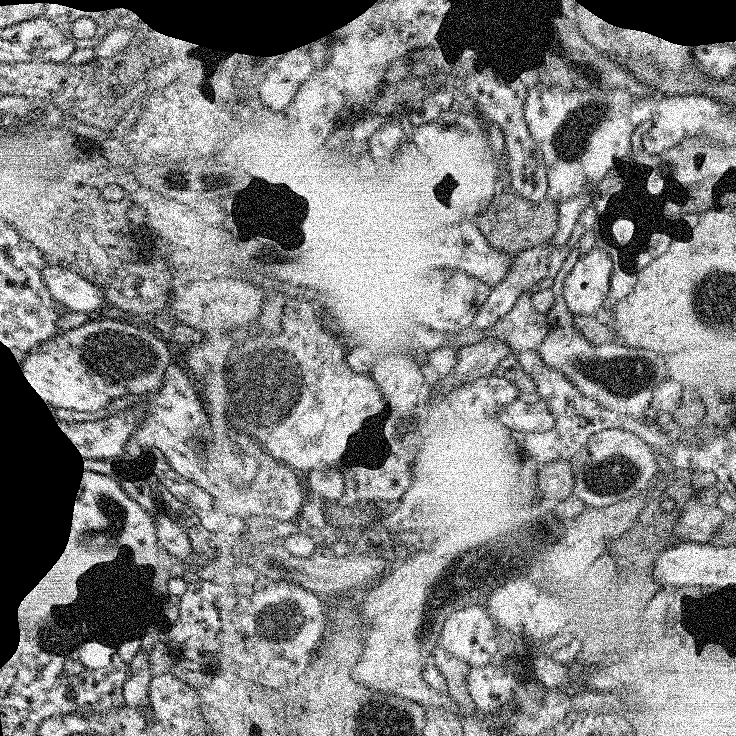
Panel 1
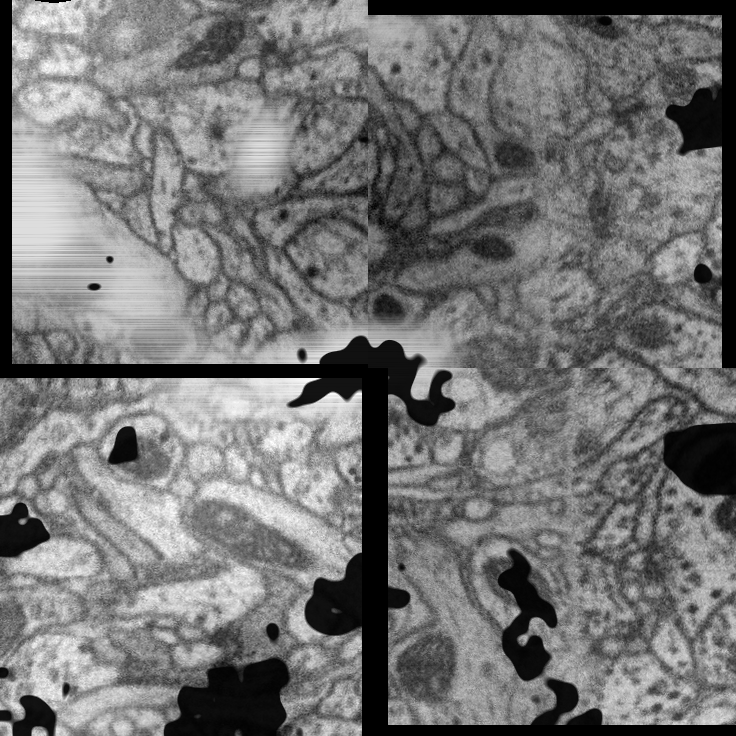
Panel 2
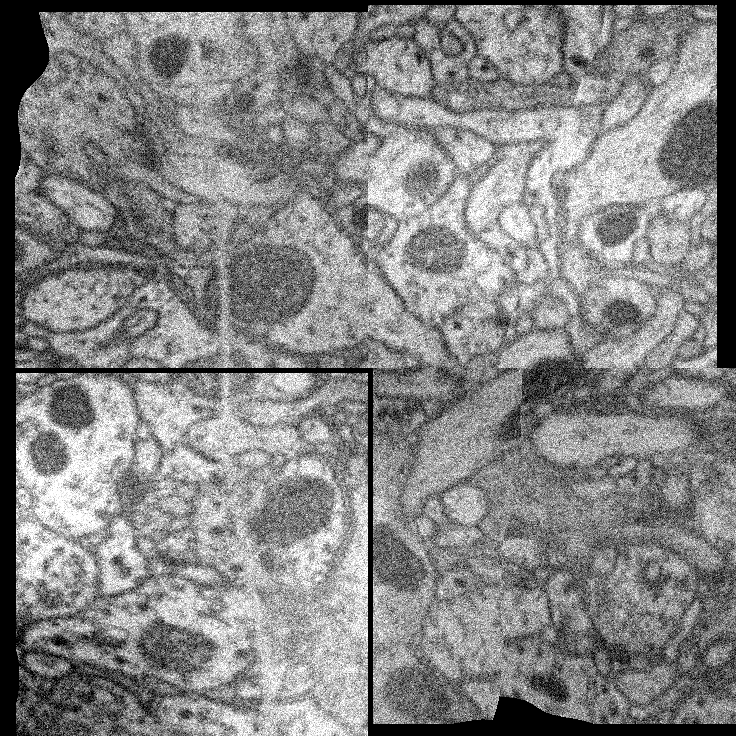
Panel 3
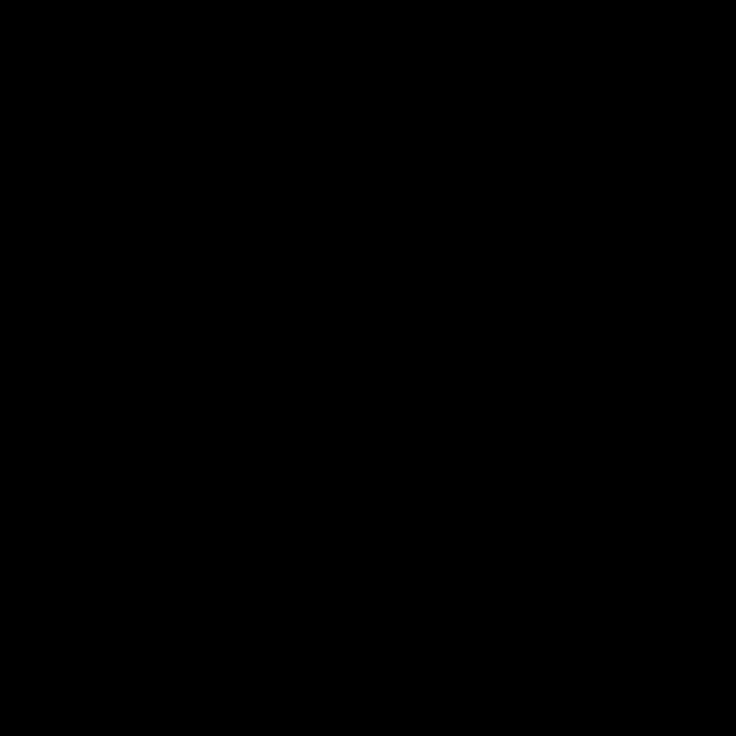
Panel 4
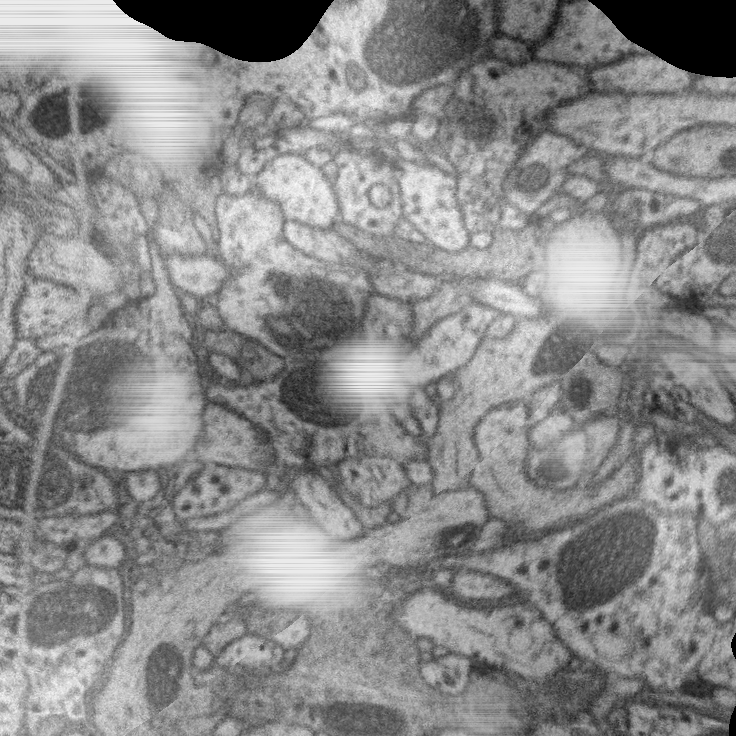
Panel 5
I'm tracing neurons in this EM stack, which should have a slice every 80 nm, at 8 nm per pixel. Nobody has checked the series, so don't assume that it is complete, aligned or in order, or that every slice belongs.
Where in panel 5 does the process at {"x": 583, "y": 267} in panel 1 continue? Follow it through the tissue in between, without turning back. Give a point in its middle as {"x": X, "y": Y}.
{"x": 450, "y": 345}

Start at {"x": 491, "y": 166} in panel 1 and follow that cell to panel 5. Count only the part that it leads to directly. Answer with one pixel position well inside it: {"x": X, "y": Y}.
{"x": 306, "y": 197}

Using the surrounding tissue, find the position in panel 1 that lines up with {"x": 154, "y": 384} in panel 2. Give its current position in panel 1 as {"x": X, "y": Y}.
{"x": 617, "y": 405}

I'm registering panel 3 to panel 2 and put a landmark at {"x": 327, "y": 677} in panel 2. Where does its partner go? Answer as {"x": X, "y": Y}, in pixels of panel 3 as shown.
{"x": 466, "y": 555}

